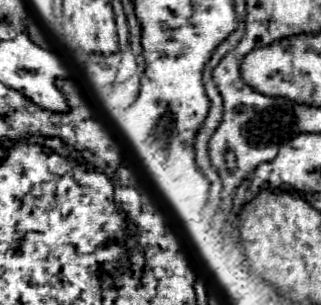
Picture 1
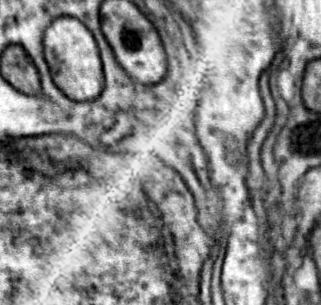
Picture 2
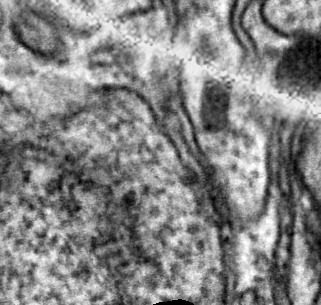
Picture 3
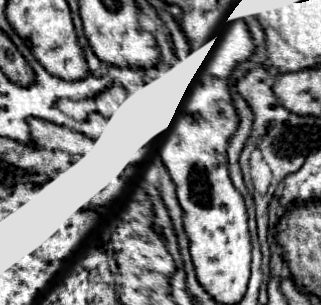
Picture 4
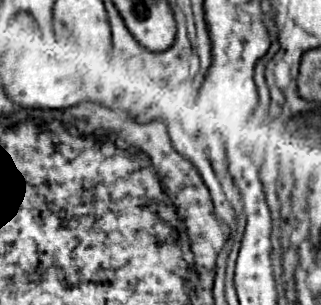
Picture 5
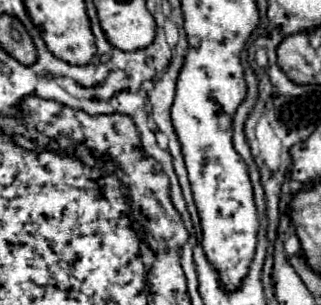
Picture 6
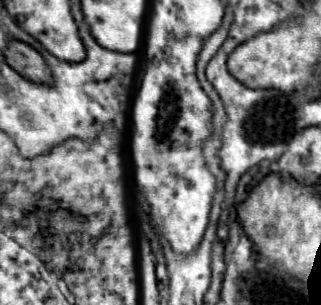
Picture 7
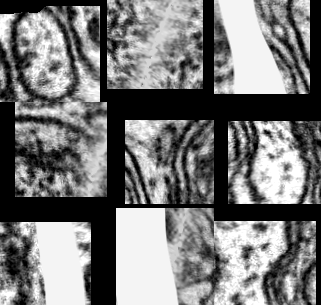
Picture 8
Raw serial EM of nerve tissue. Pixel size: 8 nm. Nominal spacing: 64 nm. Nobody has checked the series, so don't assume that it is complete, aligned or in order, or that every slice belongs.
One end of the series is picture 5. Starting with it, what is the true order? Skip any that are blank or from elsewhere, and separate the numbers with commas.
5, 2, 8, 6, 4, 1, 3, 7

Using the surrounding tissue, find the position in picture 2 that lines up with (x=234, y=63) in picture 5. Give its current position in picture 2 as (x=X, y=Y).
(x=237, y=74)

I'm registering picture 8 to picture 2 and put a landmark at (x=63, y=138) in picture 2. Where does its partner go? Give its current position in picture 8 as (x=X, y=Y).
(x=50, y=121)

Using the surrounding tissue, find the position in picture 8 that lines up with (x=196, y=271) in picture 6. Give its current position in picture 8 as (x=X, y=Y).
(x=237, y=192)

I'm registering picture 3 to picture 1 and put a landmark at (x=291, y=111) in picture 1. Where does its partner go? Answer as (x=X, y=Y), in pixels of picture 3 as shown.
(x=316, y=51)

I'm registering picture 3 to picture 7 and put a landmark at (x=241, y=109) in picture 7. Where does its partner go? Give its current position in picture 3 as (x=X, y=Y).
(x=276, y=55)

